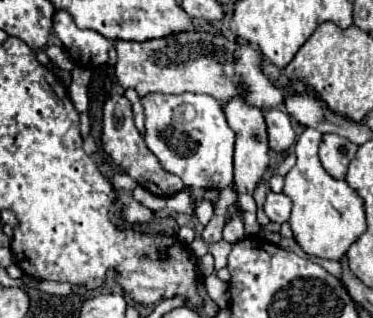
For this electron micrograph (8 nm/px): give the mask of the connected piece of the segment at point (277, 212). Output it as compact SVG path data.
M269 192L267 194L267 200L263 204L263 210L267 214L267 218L271 222L277 222L277 224L283 224L289 220L289 214L291 214L291 200L285 196L285 194L273 194Z

